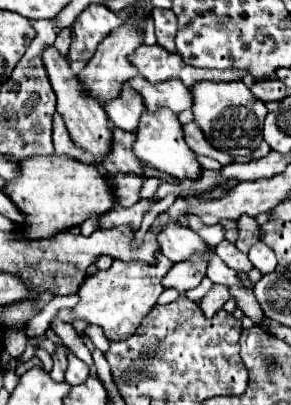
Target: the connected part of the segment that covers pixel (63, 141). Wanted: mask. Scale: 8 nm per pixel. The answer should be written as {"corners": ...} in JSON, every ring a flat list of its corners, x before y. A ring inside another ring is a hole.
{"corners":[[54,113,52,131,54,131,54,149,56,149,58,155,66,155,66,157,72,157,72,159,84,161,84,163,92,161,92,155,88,151,82,151,72,143,72,139,68,135,68,129,66,129,66,125,64,125,64,121,62,121,62,117,58,113]]}

